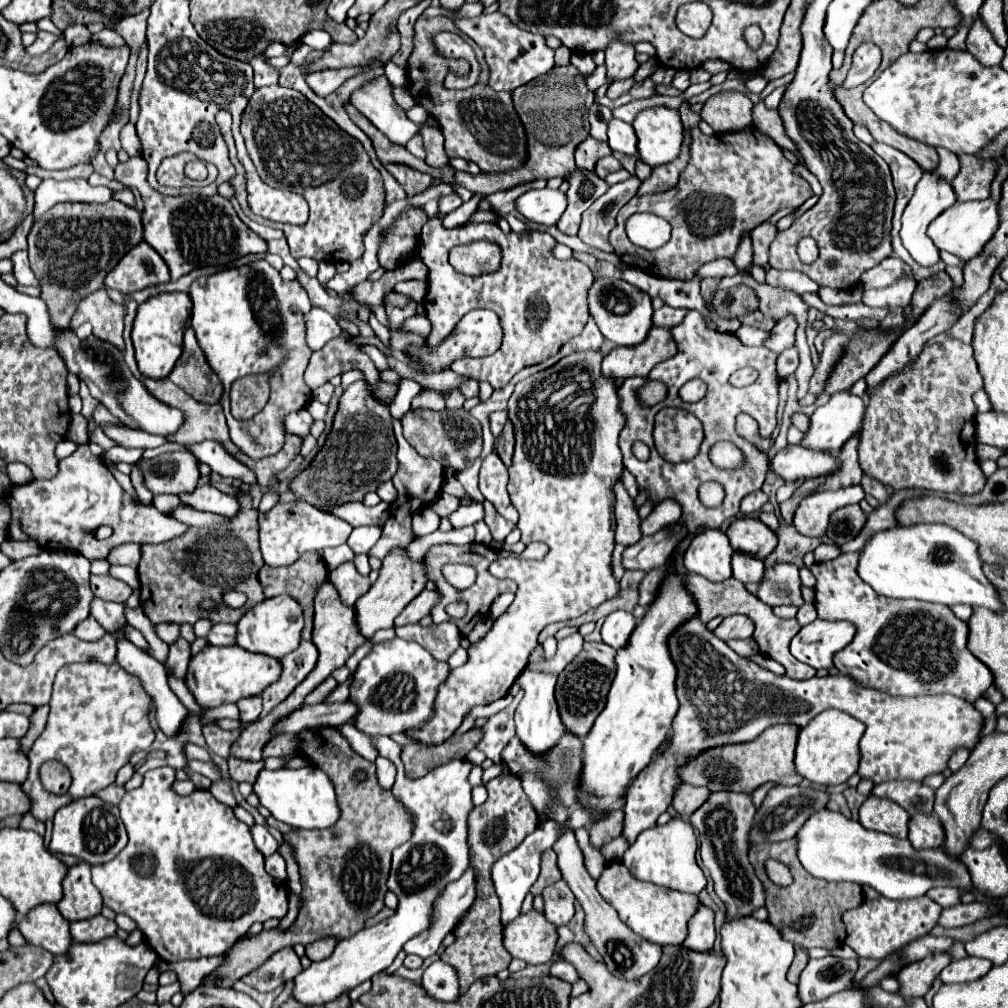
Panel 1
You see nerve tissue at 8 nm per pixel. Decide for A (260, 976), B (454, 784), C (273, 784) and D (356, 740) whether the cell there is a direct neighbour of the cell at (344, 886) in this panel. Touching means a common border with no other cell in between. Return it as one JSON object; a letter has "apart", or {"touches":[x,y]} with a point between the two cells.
{"A":{"touches":[266,960]},"B":{"touches":[404,842]},"C":{"touches":[336,797]},"D":{"touches":[353,748]}}

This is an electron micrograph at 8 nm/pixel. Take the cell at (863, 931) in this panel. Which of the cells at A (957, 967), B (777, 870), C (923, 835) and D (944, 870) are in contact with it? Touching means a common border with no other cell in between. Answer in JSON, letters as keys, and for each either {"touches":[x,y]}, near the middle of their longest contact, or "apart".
{"A":"apart","B":"apart","C":"apart","D":{"touches":[902,899]}}

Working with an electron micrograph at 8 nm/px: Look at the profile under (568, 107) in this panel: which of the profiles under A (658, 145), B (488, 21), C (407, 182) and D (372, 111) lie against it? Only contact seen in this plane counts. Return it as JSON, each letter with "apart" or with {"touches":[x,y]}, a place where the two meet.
{"A":"apart","B":{"touches":[533,79]},"C":{"touches":[413,168]},"D":{"touches":[373,125]}}

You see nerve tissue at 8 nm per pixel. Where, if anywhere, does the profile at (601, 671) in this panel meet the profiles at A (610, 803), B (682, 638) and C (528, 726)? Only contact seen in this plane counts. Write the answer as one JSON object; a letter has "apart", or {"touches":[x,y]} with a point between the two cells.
{"A":{"touches":[606,696]},"B":"apart","C":{"touches":[557,703]}}

